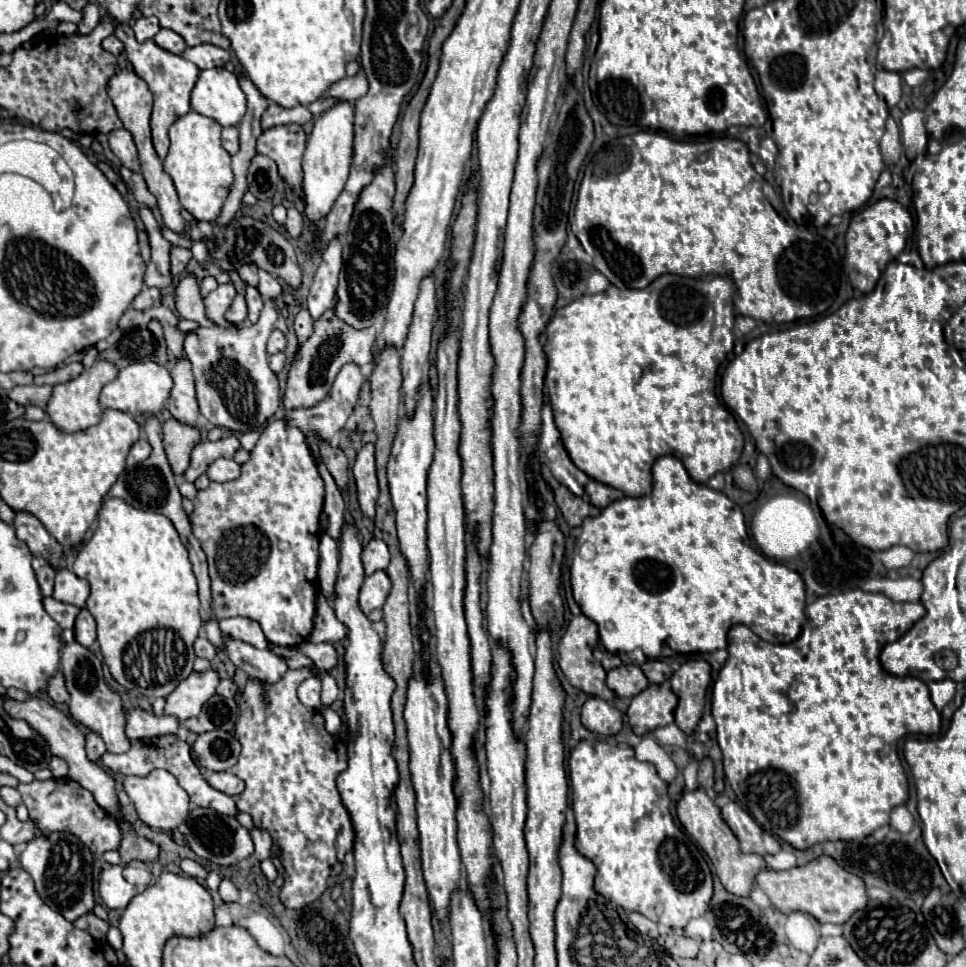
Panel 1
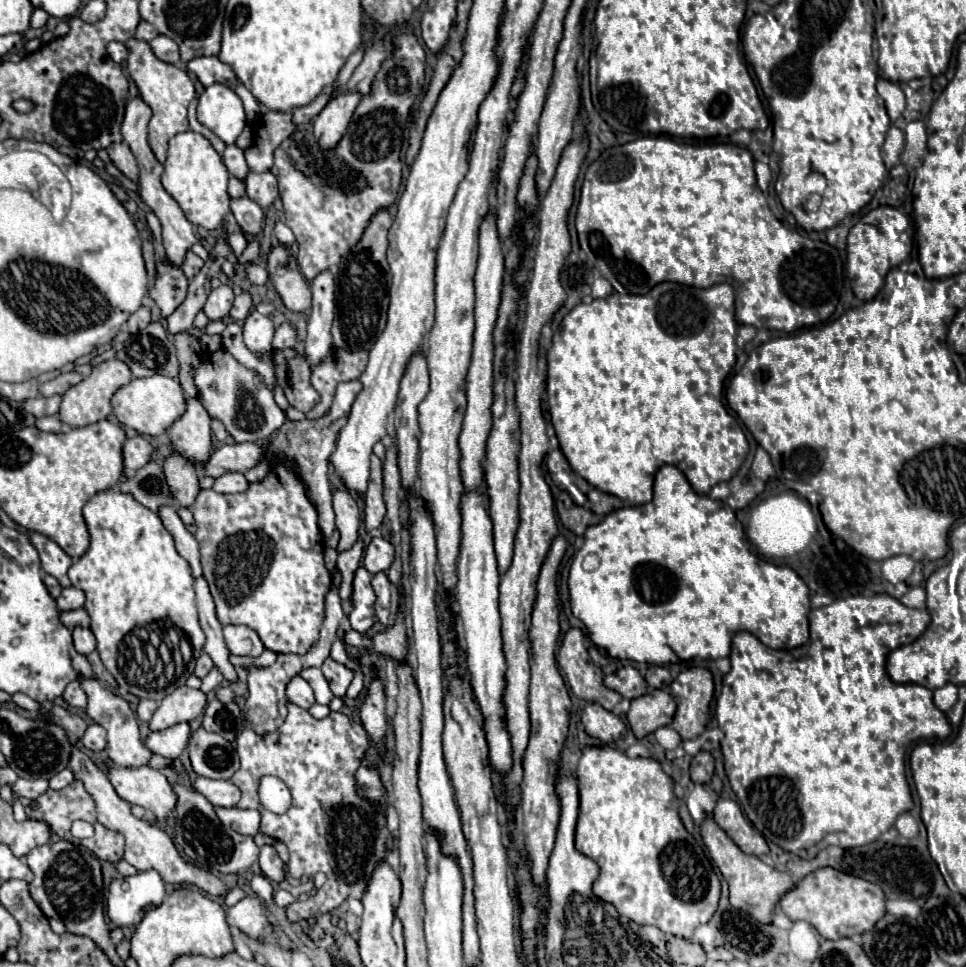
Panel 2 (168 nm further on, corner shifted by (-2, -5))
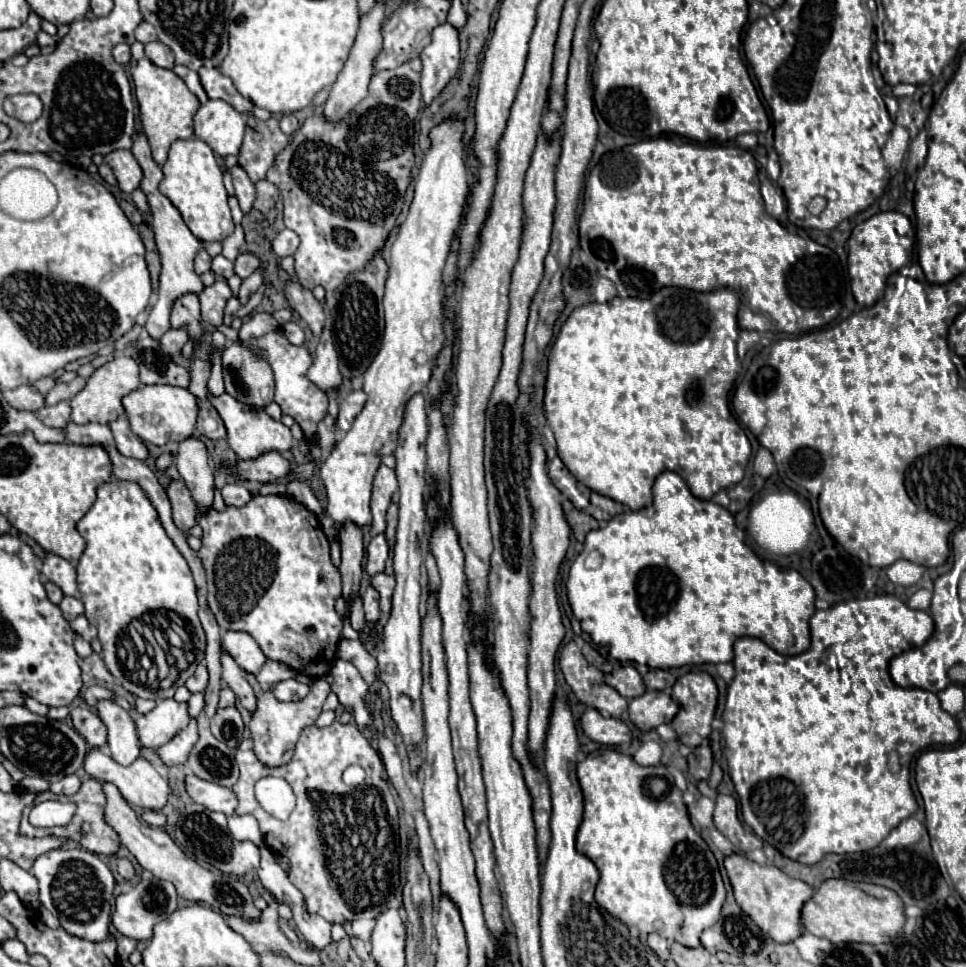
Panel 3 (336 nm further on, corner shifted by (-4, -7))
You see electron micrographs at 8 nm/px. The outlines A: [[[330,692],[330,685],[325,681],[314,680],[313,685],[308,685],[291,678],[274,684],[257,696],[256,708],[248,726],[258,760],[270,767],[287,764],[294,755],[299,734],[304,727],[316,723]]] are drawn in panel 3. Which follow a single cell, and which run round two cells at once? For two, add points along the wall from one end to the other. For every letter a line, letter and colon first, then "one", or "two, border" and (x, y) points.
A: two, border (311, 685), (310, 690), (304, 697), (290, 701), (278, 699), (273, 693), (273, 686)

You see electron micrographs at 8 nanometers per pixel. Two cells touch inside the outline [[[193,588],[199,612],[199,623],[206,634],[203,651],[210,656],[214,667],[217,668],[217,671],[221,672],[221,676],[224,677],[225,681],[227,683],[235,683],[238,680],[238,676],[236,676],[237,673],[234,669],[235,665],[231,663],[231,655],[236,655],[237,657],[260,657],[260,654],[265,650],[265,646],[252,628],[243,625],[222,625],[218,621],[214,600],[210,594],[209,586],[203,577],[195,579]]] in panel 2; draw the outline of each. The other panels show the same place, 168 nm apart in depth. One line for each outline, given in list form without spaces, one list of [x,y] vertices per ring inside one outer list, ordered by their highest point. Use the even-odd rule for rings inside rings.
[[[203,577],[195,579],[193,585],[196,604],[199,612],[199,623],[206,634],[205,646],[203,651],[210,656],[214,667],[221,672],[227,683],[235,683],[235,665],[231,663],[231,653],[223,636],[223,625],[216,617],[214,600],[210,594],[209,586]]]
[[[223,625],[223,636],[231,655],[260,657],[265,646],[256,631],[243,625]]]

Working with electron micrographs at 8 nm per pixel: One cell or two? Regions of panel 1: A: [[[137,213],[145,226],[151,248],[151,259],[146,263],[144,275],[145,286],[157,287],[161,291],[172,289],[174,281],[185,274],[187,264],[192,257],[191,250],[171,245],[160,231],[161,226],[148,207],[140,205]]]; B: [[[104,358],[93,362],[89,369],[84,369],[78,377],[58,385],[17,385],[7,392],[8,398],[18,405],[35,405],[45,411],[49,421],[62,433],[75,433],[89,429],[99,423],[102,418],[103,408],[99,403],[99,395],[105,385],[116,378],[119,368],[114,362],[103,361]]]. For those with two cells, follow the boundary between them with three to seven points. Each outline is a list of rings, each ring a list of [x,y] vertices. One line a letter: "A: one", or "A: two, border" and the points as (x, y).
A: two, border (173, 246), (170, 249), (170, 275), (174, 280)
B: two, border (53, 386), (45, 407), (42, 409)

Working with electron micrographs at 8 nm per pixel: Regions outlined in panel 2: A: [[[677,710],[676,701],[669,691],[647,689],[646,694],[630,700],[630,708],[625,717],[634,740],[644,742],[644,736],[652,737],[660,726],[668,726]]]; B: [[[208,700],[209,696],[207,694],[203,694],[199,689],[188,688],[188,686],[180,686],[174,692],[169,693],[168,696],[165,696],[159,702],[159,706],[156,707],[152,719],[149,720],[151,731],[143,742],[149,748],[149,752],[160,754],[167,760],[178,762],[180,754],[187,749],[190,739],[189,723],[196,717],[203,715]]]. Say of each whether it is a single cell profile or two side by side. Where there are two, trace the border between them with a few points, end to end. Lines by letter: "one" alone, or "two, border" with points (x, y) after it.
A: one
B: two, border (188, 723), (186, 721), (174, 723), (162, 730), (151, 731)

